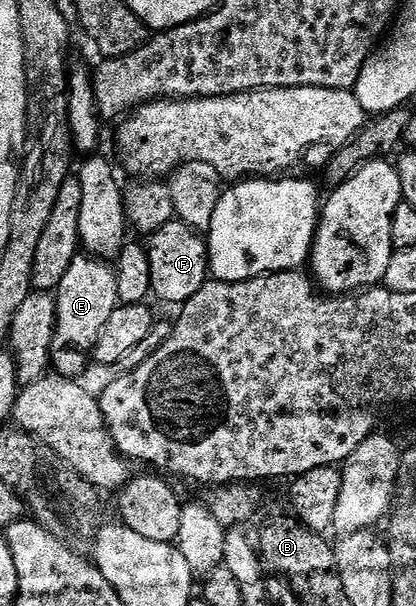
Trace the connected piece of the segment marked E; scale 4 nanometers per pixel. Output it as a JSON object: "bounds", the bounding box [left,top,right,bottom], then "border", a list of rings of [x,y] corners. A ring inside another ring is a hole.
{"bounds":[49,253,119,380],"border":[[[78,253],[75,261],[71,261],[71,269],[67,269],[63,281],[59,281],[55,298],[57,300],[57,320],[55,321],[55,337],[51,341],[49,361],[56,374],[76,380],[81,377],[77,375],[83,374],[85,366],[91,363],[91,356],[97,347],[99,337],[103,333],[103,329],[107,329],[107,321],[111,321],[111,313],[115,313],[115,309],[119,305],[117,301],[117,272],[108,262]]]}

